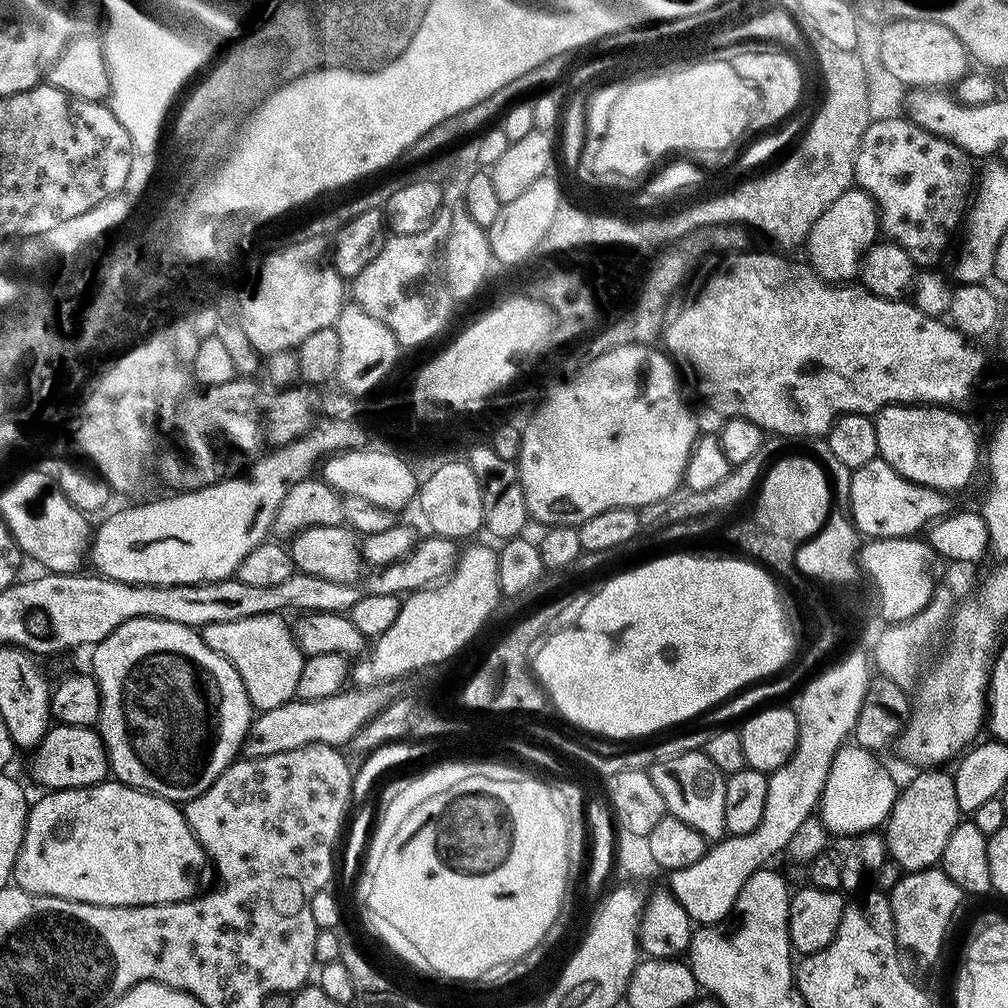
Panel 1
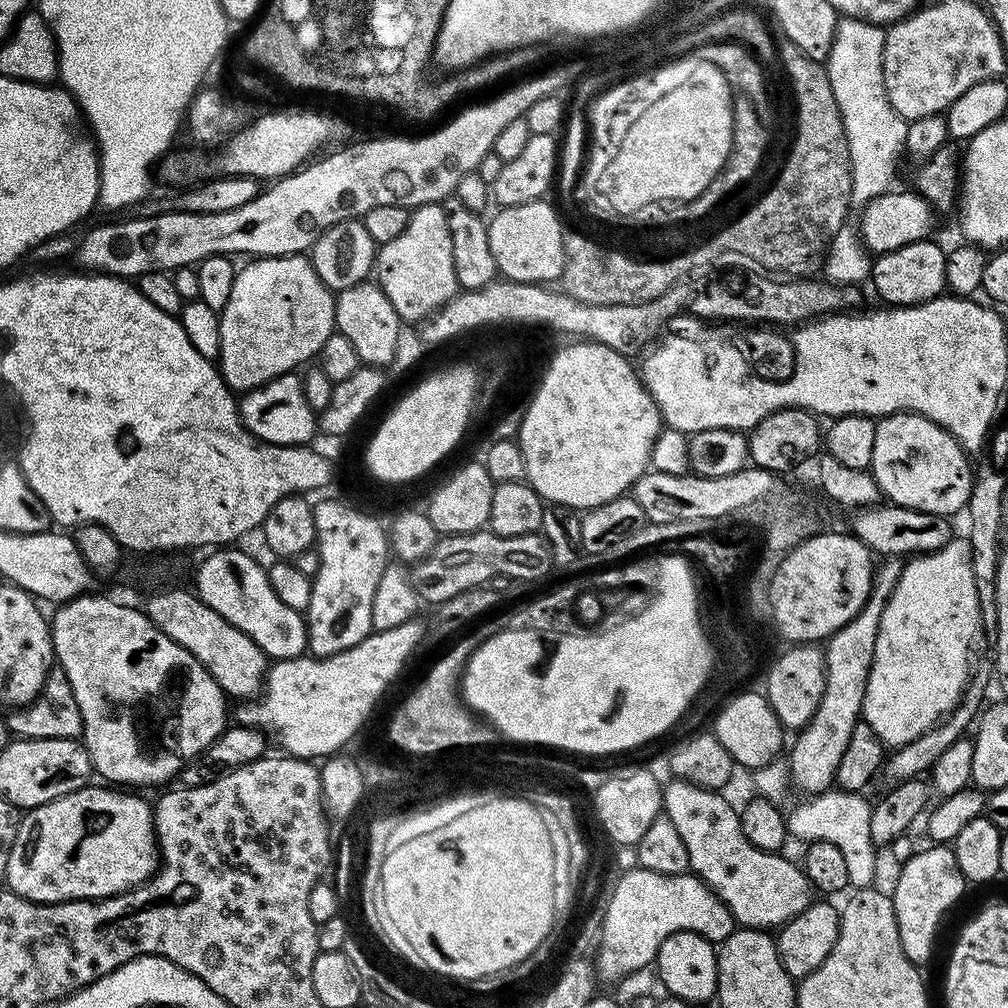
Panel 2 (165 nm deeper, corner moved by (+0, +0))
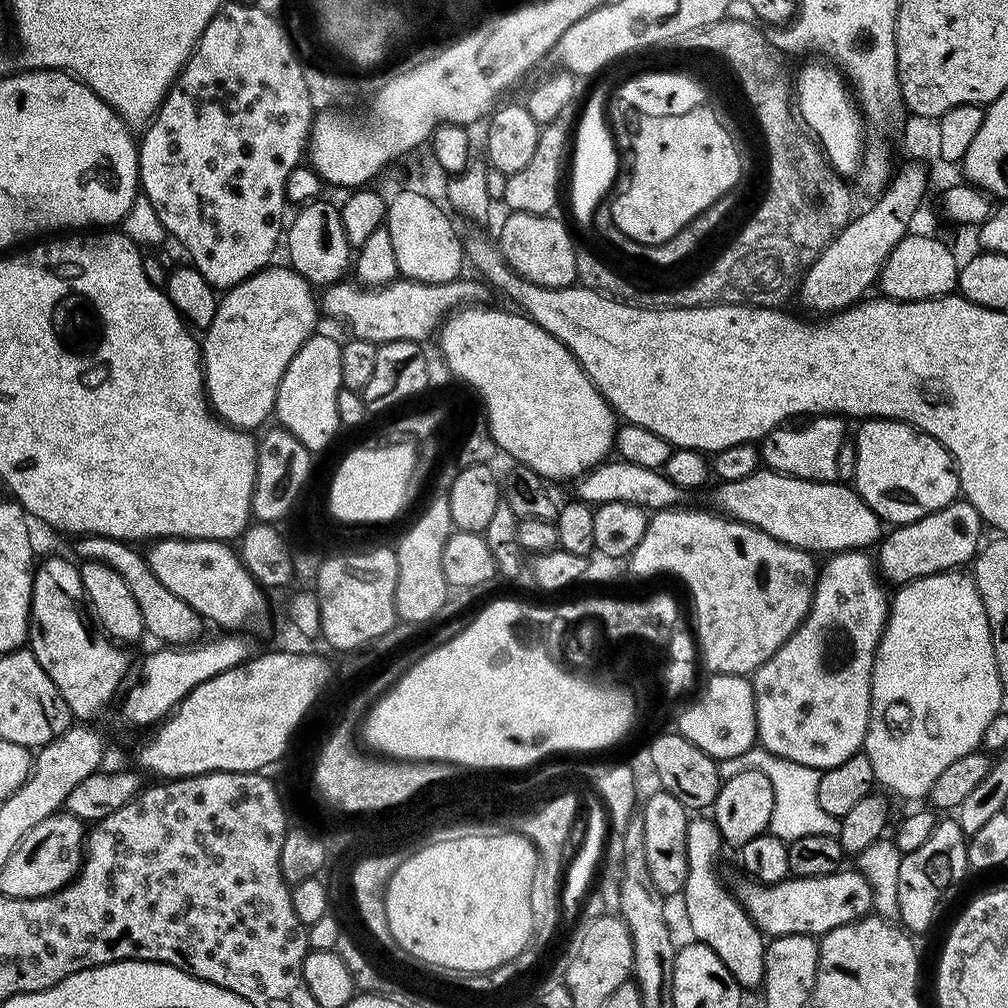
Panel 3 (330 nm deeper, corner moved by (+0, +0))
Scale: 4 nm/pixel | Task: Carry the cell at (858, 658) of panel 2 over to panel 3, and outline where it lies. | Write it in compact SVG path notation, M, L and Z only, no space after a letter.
M957 498L942 510L934 510L914 522L893 527L891 531L878 544L878 571L889 585L899 586L930 574L959 569L967 560L968 563L975 561L982 547L980 535L986 531L986 525L968 500Z

